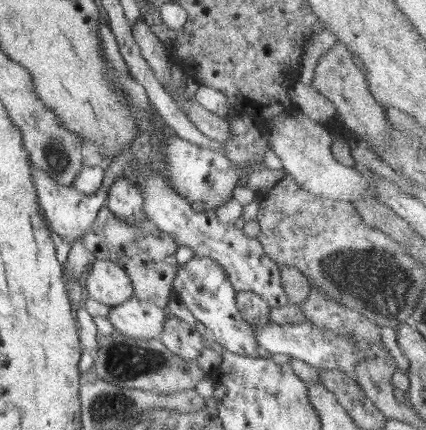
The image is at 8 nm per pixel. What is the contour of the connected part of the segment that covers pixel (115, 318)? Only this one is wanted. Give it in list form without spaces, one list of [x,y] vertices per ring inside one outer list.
[[[135,297],[111,307],[108,319],[117,332],[128,338],[149,340],[159,337],[169,316],[167,309],[155,302],[139,300]]]

